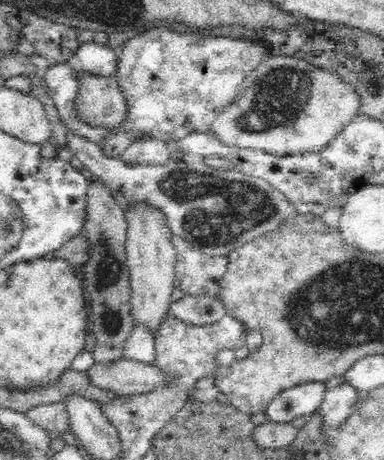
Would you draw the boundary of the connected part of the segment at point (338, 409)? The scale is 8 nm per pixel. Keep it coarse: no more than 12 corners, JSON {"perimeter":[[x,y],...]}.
{"perimeter":[[357,388],[327,390],[321,414],[324,437],[355,411]]}

